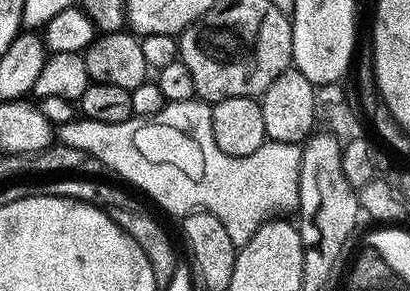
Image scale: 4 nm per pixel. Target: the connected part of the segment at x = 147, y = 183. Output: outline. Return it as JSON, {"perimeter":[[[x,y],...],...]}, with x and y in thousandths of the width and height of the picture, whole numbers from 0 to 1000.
{"perimeter":[[[490,344],[407,351],[390,385],[371,399],[322,402],[293,426],[244,426],[200,405],[139,436],[137,474],[149,498],[198,515],[202,533],[217,540],[222,529],[234,553],[280,584],[300,612],[300,629],[320,625],[329,656],[349,653],[390,718],[415,735],[451,742],[471,722],[517,729],[517,742],[546,770],[576,852],[605,838],[610,814],[668,715],[715,725],[727,704],[737,502],[715,488],[651,481],[641,502],[624,509],[624,522],[615,522],[615,536],[556,536],[556,522],[537,522],[537,495],[527,495],[527,467],[517,467],[515,354]]]}

